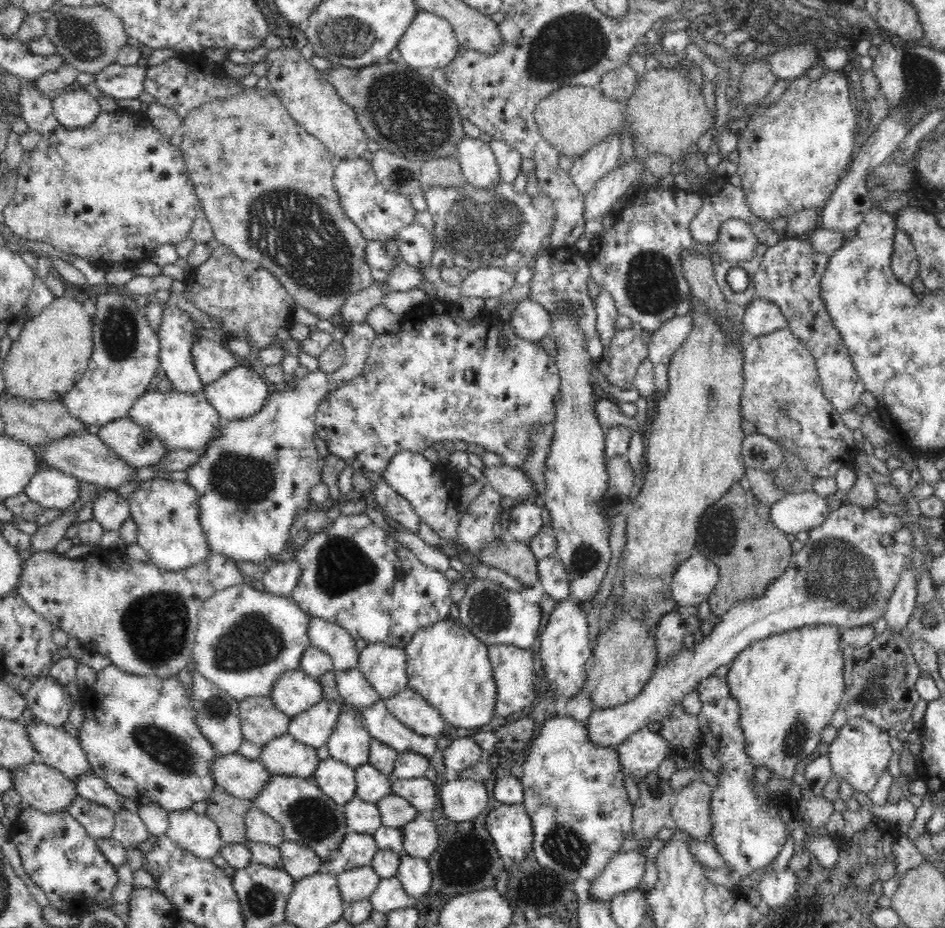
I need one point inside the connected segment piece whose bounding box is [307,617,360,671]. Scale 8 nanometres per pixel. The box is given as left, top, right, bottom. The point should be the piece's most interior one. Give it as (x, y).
(330, 638)

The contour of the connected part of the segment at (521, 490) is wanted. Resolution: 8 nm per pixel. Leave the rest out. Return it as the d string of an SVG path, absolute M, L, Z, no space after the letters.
M490 465L483 470L482 476L483 480L487 480L494 490L501 492L504 496L514 498L516 503L526 500L534 502L534 496L538 494L527 474L513 466Z

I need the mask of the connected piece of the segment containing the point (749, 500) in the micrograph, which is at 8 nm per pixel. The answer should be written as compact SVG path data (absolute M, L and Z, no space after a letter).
M732 486L732 490L728 490L728 494L724 494L714 506L710 506L710 510L706 510L700 520L698 532L696 536L696 551L712 560L718 565L719 582L710 598L708 604L712 614L722 619L734 605L743 601L750 601L761 598L767 588L776 581L776 578L788 568L791 556L790 540L784 530L776 528L770 518L770 505L762 504L754 495L751 489L744 489L740 486Z

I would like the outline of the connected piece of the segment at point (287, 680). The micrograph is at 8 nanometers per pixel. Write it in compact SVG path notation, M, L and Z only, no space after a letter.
M300 668L287 670L274 681L269 697L275 707L292 718L323 699L321 684Z

